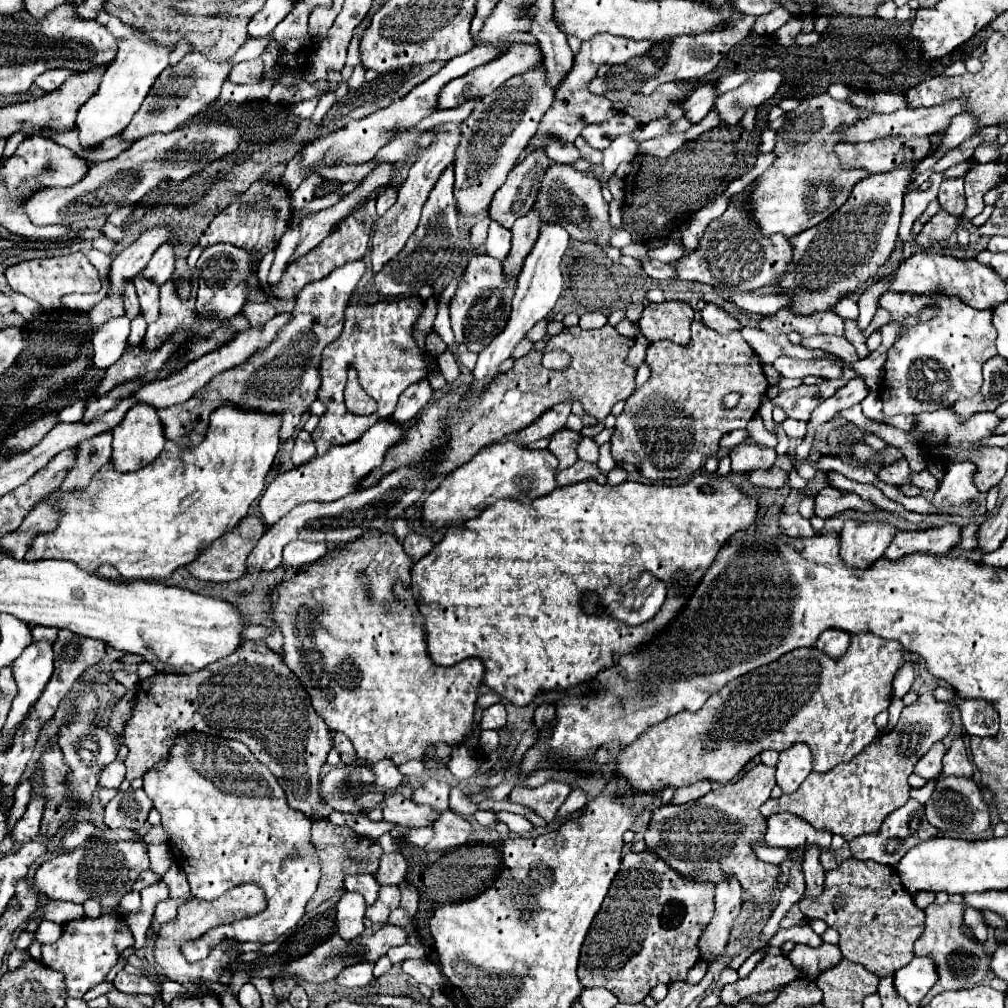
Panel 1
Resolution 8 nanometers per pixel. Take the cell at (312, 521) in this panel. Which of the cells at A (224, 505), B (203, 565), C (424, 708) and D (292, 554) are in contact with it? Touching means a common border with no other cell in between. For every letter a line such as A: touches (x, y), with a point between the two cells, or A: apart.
A: apart
B: touches (253, 549)
C: touches (352, 540)
D: touches (303, 540)

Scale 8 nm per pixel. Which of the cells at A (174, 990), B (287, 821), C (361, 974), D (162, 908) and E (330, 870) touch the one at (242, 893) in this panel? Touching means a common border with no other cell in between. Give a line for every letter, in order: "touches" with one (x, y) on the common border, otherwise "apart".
A: touches (182, 984)
B: touches (236, 886)
C: apart
D: touches (176, 912)
E: apart

